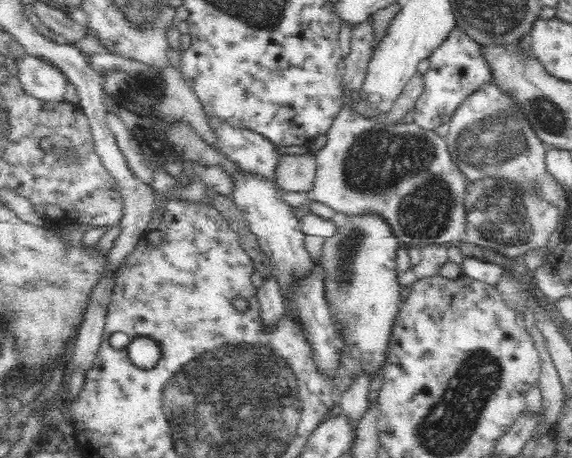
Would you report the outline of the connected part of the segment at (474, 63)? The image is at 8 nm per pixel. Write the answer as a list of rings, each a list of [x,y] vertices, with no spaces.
[[[455,27],[449,33],[449,39],[439,45],[428,59],[431,65],[423,75],[425,86],[415,102],[409,119],[419,127],[433,131],[443,123],[449,124],[463,101],[491,82],[491,75],[479,52],[479,44]]]

